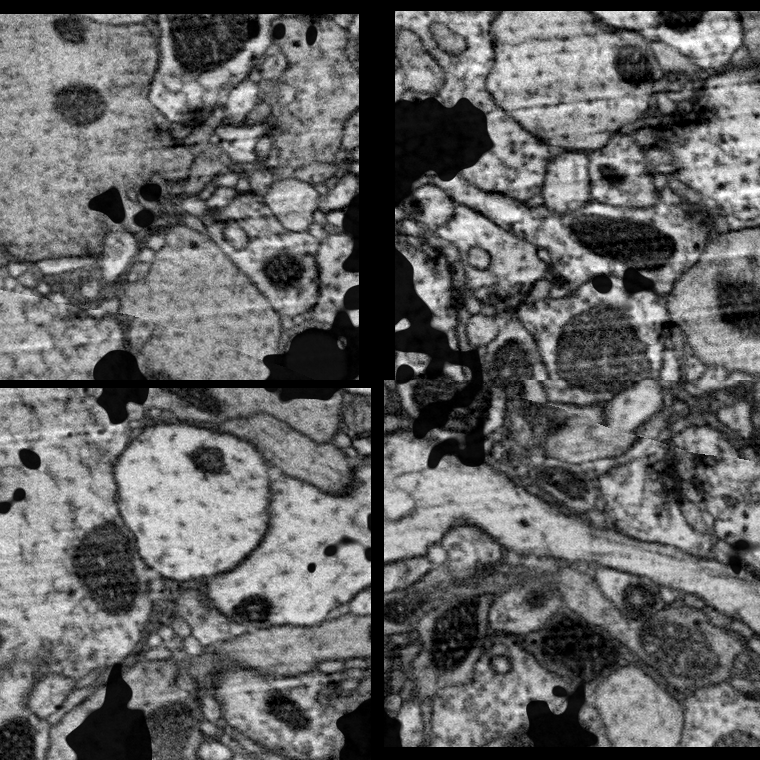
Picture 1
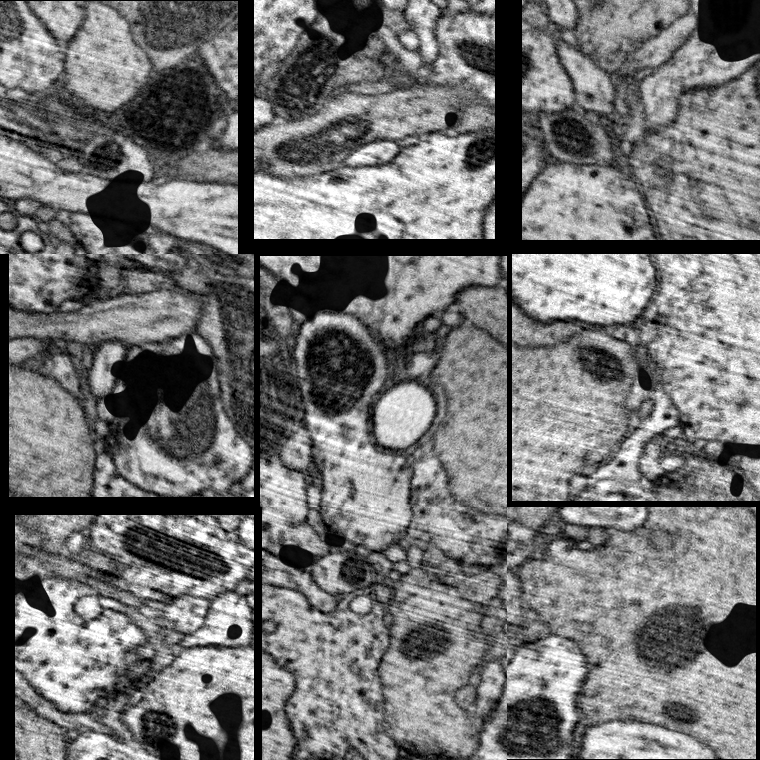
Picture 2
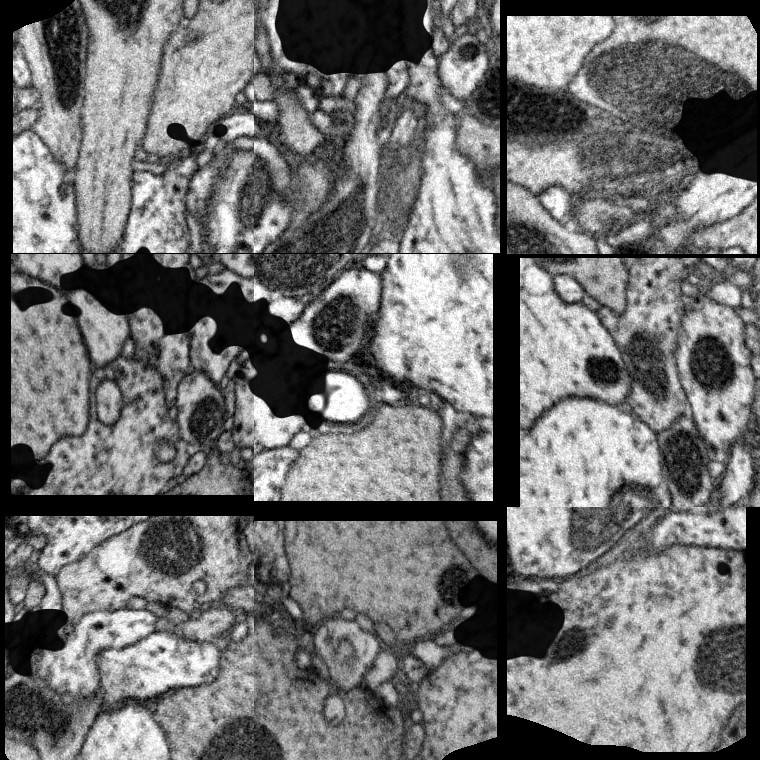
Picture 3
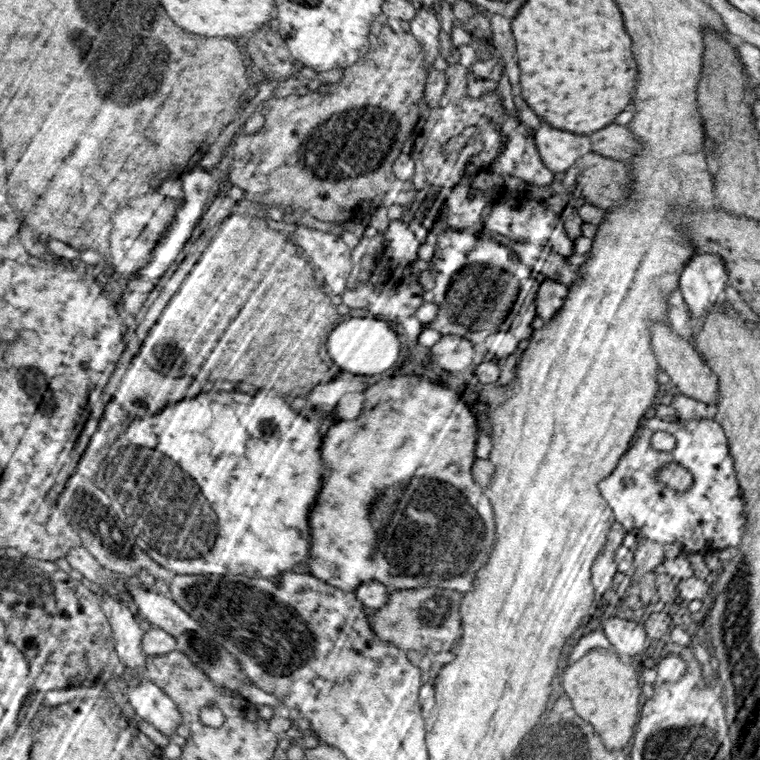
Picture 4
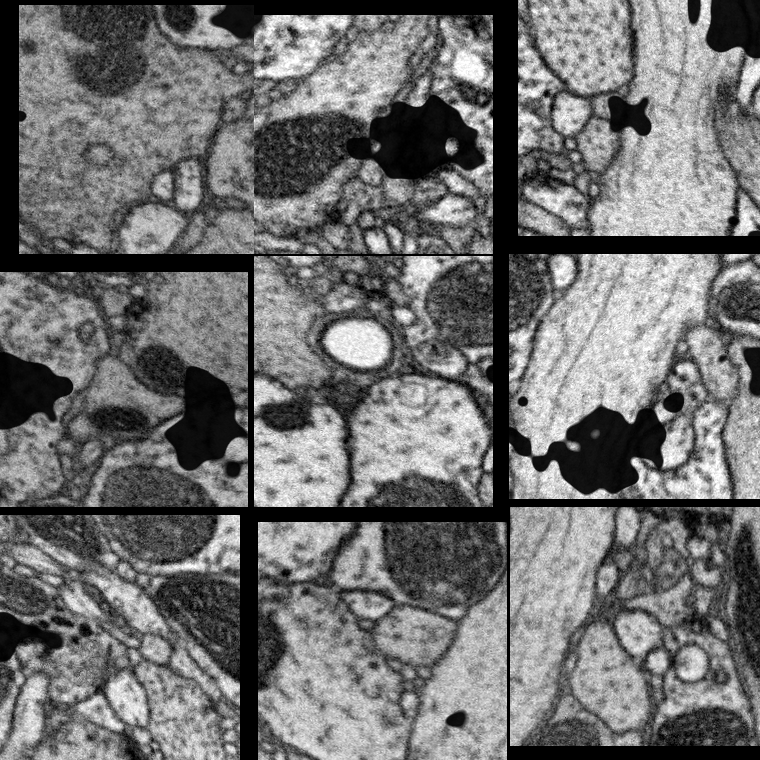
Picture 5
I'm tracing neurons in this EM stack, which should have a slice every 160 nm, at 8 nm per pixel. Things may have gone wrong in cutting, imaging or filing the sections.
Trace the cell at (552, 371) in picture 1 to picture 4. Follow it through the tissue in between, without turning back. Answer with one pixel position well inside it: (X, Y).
(553, 296)

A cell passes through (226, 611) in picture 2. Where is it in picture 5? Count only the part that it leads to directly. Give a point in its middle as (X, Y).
(569, 112)

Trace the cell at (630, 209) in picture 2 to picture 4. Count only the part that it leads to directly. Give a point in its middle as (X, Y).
(195, 465)

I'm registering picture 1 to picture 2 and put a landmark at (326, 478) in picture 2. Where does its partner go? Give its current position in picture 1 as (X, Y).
(441, 306)

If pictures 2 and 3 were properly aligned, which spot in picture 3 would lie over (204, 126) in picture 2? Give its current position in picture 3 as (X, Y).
(531, 151)

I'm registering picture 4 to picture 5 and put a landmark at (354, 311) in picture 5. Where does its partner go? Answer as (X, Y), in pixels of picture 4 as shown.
(374, 308)

